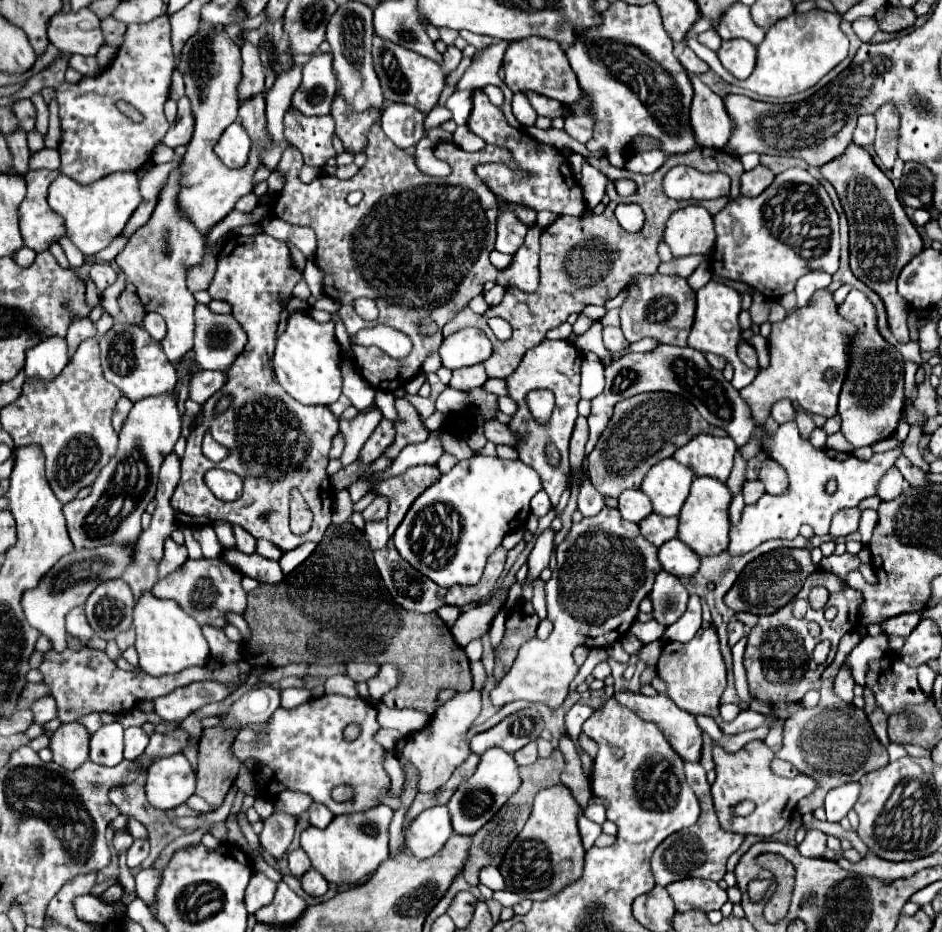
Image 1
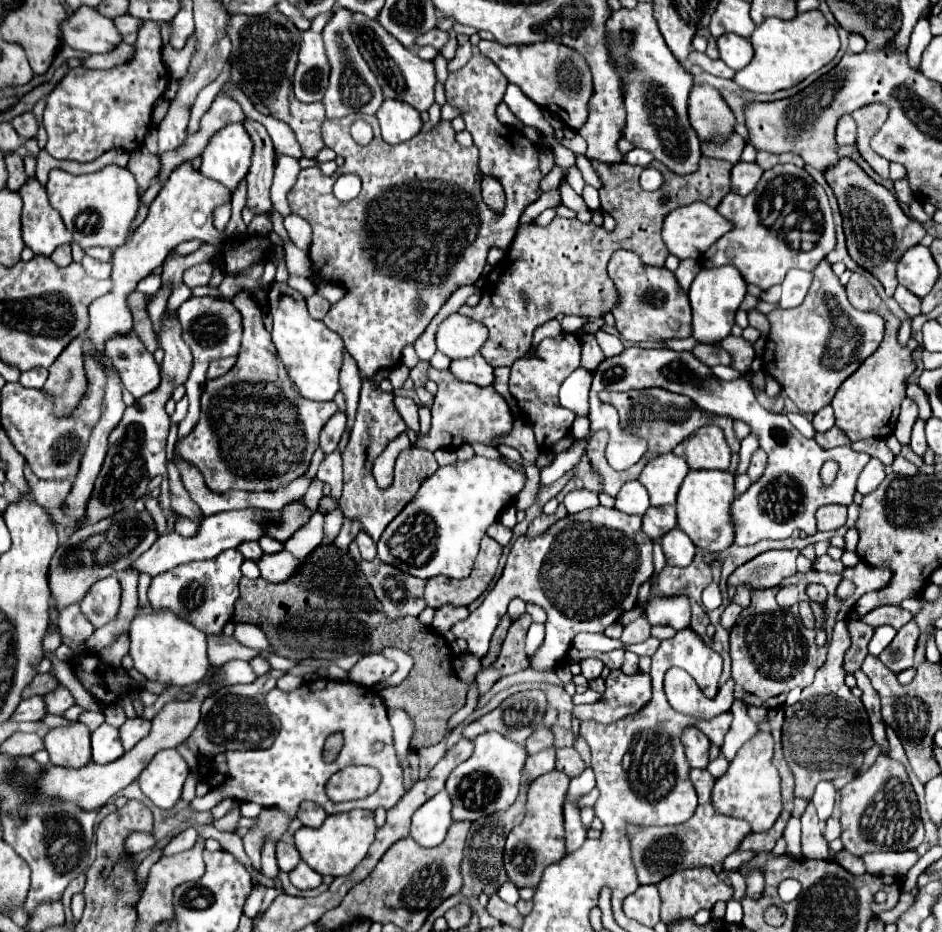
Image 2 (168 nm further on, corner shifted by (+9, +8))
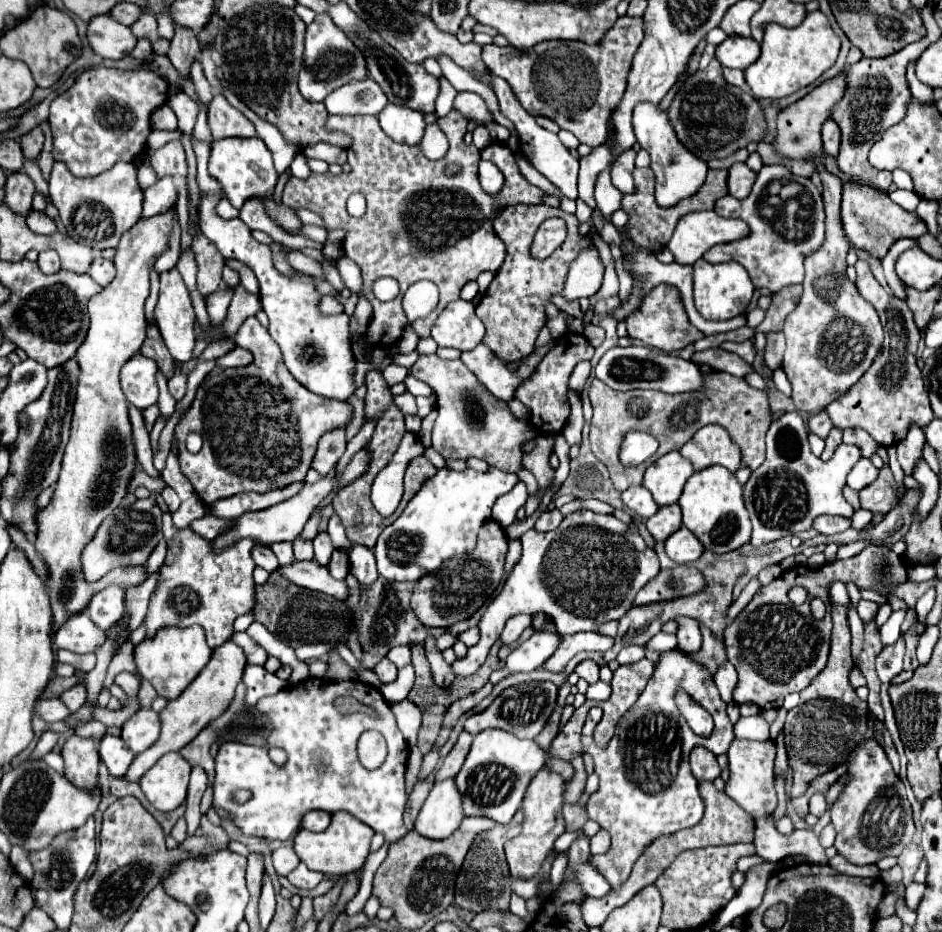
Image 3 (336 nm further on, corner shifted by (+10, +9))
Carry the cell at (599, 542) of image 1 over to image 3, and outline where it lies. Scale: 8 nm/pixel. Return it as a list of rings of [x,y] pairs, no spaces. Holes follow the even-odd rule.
[[[575,511],[567,515],[561,525],[549,533],[539,533],[535,529],[529,529],[521,535],[523,553],[521,559],[511,569],[503,591],[487,605],[483,617],[479,619],[479,643],[469,647],[465,657],[457,657],[451,663],[451,669],[457,677],[473,675],[487,659],[487,653],[491,645],[499,639],[499,633],[503,631],[503,625],[509,617],[517,613],[533,613],[543,611],[549,615],[549,619],[555,623],[557,631],[561,635],[575,635],[579,631],[597,631],[605,621],[621,619],[635,601],[637,591],[659,573],[659,559],[653,549],[649,549],[639,535],[639,529],[635,523],[623,523],[613,515],[601,515],[593,511]]]

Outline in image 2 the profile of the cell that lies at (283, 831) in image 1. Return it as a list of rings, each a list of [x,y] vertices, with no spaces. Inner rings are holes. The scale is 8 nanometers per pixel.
[[[266,842],[264,844],[264,850],[262,850],[262,874],[270,880],[274,880],[278,876],[280,868],[276,864],[276,858],[274,858],[274,842]]]

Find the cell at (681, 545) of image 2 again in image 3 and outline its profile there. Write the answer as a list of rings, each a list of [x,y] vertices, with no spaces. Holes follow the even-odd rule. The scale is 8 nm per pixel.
[[[687,527],[677,529],[673,535],[669,535],[665,539],[665,551],[667,551],[669,559],[673,559],[679,565],[693,563],[695,559],[699,559],[703,549],[705,547],[701,545],[701,541]]]

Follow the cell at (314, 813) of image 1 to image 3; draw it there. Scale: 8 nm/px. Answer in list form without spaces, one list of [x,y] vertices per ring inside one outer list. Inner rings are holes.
[[[307,811],[307,815],[303,815],[301,819],[301,827],[309,831],[323,831],[327,829],[329,821],[331,821],[331,815],[327,811]]]

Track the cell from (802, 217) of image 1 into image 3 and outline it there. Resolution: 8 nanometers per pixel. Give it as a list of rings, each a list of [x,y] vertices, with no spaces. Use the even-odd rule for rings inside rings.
[[[769,165],[757,173],[757,181],[747,199],[737,201],[733,195],[725,195],[715,203],[715,213],[721,217],[737,217],[749,225],[749,235],[731,243],[711,247],[703,259],[711,263],[737,261],[741,263],[753,285],[767,287],[777,293],[785,285],[803,281],[803,261],[815,253],[825,239],[825,209],[821,191],[811,179],[793,175],[787,167]]]

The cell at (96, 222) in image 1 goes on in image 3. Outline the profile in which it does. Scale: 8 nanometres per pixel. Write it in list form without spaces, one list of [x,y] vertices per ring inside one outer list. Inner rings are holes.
[[[119,161],[95,177],[75,177],[63,163],[55,163],[49,179],[49,195],[59,209],[61,223],[69,237],[89,247],[117,247],[121,235],[141,219],[143,191],[137,183],[137,169],[133,163]]]

